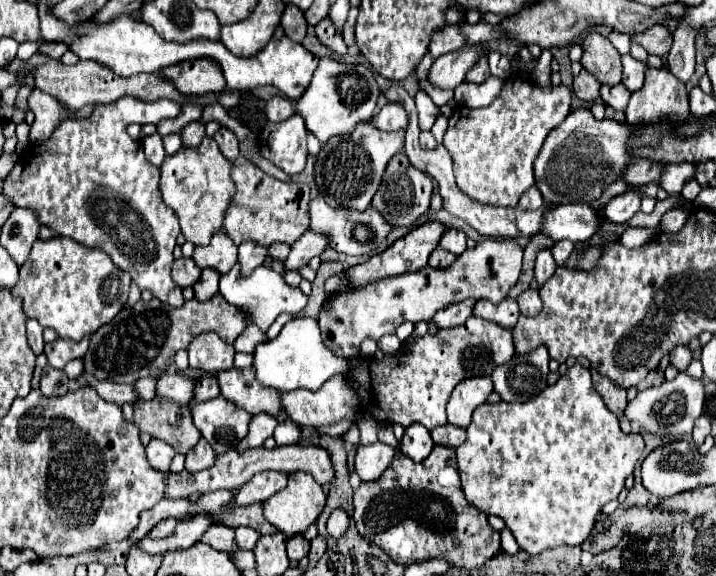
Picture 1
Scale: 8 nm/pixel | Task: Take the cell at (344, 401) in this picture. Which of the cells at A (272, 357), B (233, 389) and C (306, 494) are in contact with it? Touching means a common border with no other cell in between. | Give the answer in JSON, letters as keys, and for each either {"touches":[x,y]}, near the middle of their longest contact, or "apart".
{"A":{"touches":[315,389]},"B":{"touches":[280,400]},"C":"apart"}

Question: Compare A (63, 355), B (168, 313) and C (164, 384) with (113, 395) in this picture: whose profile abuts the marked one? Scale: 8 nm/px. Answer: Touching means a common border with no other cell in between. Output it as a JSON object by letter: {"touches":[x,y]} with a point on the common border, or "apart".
{"A":"apart","B":{"touches":[108,380]},"C":"apart"}

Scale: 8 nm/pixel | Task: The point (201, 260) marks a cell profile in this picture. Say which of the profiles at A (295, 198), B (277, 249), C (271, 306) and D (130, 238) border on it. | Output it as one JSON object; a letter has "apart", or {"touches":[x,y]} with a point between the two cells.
{"A":{"touches":[230,238]},"B":"apart","C":{"touches":[229,269]},"D":"apart"}

